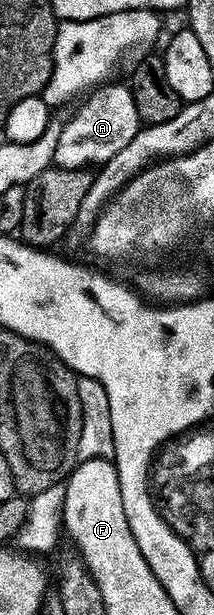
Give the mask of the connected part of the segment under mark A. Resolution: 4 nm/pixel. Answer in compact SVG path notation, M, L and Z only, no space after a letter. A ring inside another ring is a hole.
M104 83L92 91L86 97L88 100L76 110L75 117L68 124L62 125L61 138L57 142L53 161L54 167L90 169L91 164L100 166L128 146L137 135L141 129L141 121L130 87L126 83L111 83Z

